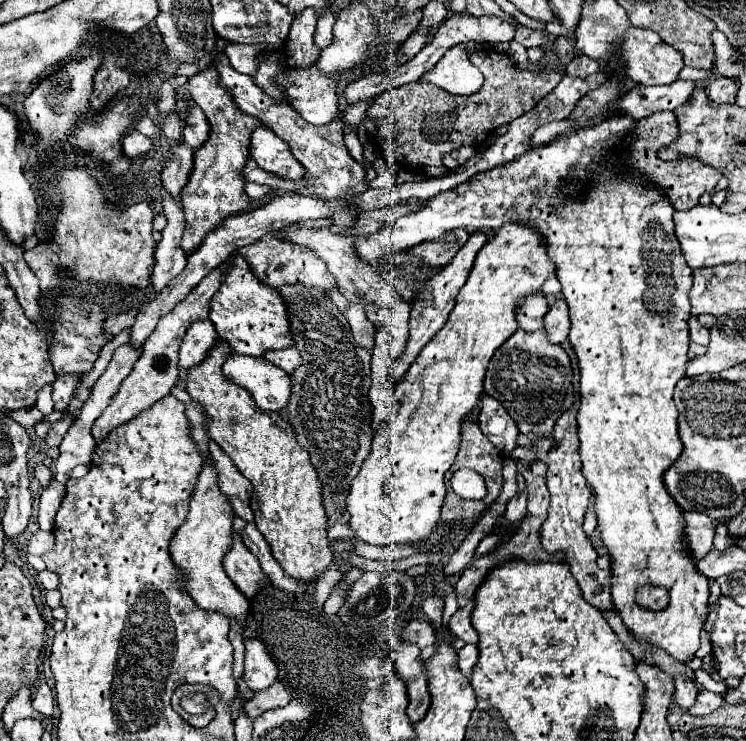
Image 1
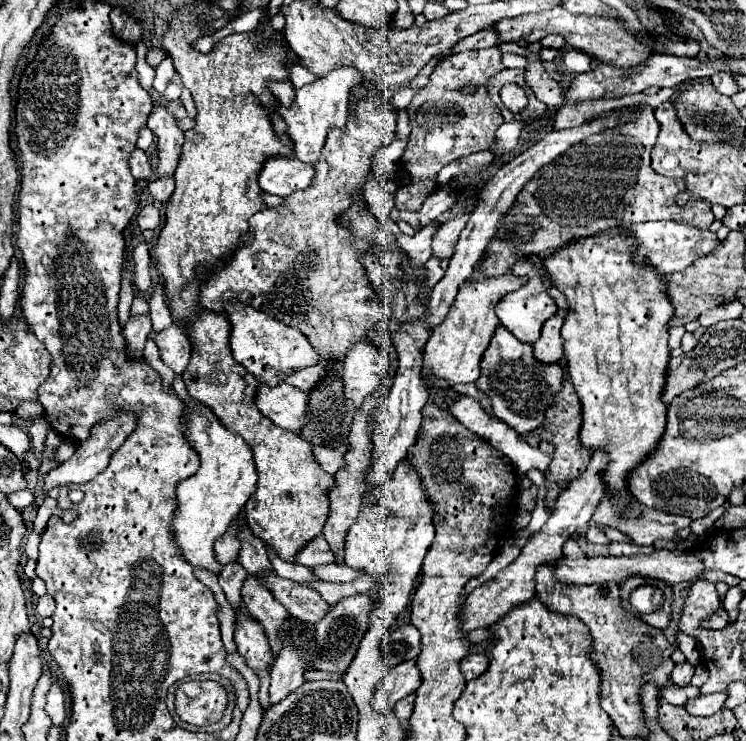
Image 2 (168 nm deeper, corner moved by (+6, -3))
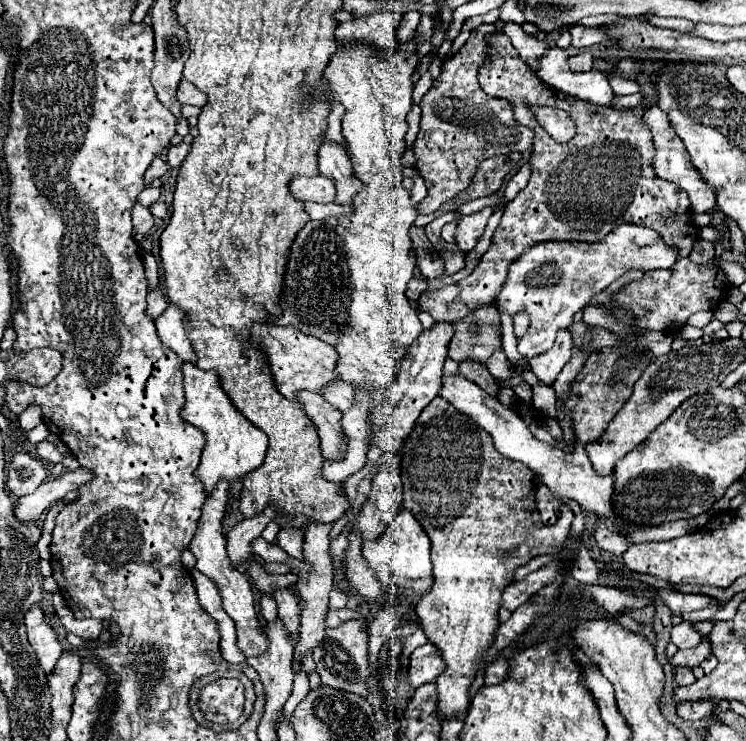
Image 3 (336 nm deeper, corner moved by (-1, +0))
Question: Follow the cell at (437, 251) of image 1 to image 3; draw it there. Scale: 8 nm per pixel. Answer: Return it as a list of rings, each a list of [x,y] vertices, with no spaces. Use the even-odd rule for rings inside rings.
[[[485,207],[481,209],[479,213],[473,213],[469,217],[463,217],[457,221],[457,229],[455,229],[455,243],[459,247],[459,251],[467,253],[475,247],[477,239],[483,235],[485,231],[485,225],[487,225],[487,219],[491,217],[493,209],[491,207]]]

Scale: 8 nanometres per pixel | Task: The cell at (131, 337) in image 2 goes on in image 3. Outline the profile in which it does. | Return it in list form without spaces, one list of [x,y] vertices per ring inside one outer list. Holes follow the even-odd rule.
[[[153,289],[153,291],[149,291],[149,295],[147,295],[147,317],[151,317],[153,321],[167,309],[167,299],[165,299],[165,295],[163,295],[163,291],[161,289]]]

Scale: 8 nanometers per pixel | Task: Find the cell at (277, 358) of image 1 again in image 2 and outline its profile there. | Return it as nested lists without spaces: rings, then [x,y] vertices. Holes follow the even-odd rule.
[[[318,364],[318,366],[310,366],[310,368],[302,368],[302,370],[292,372],[292,374],[286,378],[286,382],[292,384],[292,386],[296,386],[296,388],[300,388],[300,390],[304,390],[304,392],[310,392],[310,390],[314,390],[326,376],[330,376],[330,372],[328,372],[322,364]]]

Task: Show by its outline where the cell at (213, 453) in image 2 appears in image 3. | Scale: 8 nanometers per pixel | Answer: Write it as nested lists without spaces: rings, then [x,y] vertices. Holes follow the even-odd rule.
[[[193,363],[183,365],[185,379],[185,405],[181,409],[181,417],[203,431],[205,447],[201,455],[201,463],[193,473],[201,483],[207,495],[213,493],[219,481],[227,481],[229,485],[241,481],[247,473],[255,471],[263,465],[267,451],[267,435],[251,425],[229,401],[225,391],[219,387],[217,375],[213,371],[201,371]]]

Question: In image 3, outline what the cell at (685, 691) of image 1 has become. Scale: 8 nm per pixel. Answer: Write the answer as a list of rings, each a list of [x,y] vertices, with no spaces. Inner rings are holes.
[[[705,637],[703,645],[699,645],[697,649],[681,649],[681,651],[677,651],[675,657],[671,659],[671,663],[673,663],[675,667],[689,667],[689,669],[699,667],[699,663],[709,655],[709,651],[711,651],[709,647],[711,647],[711,645],[709,645],[709,639]]]

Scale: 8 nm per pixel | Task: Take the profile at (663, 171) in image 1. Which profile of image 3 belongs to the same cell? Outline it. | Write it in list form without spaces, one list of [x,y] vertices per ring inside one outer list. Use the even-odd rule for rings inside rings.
[[[495,35],[489,39],[493,53],[481,67],[479,85],[491,97],[507,99],[513,107],[515,119],[535,129],[533,151],[529,157],[531,177],[523,191],[505,205],[499,227],[491,239],[491,247],[479,259],[473,273],[453,285],[445,285],[435,291],[425,291],[419,297],[423,311],[429,311],[435,321],[451,319],[459,321],[479,307],[487,307],[501,293],[509,273],[509,265],[523,255],[523,251],[543,241],[599,241],[613,231],[619,221],[643,223],[655,227],[663,239],[679,239],[683,251],[691,251],[697,241],[697,225],[691,221],[691,201],[683,189],[675,183],[659,179],[653,171],[653,135],[643,123],[645,103],[635,109],[615,109],[583,103],[571,99],[555,87],[539,81],[531,69],[521,61],[519,53],[511,45],[507,35]],[[527,105],[551,105],[567,111],[575,121],[577,135],[569,143],[557,143],[535,121]]]

